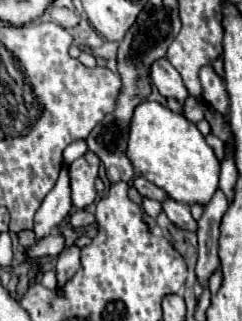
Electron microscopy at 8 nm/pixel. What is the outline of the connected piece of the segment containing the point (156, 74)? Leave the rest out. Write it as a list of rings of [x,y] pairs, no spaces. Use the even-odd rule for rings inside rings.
[[[167,58],[157,60],[157,64],[153,64],[153,84],[159,88],[161,96],[165,98],[175,98],[179,102],[185,102],[189,98],[189,92],[181,80],[181,74],[169,64]]]

